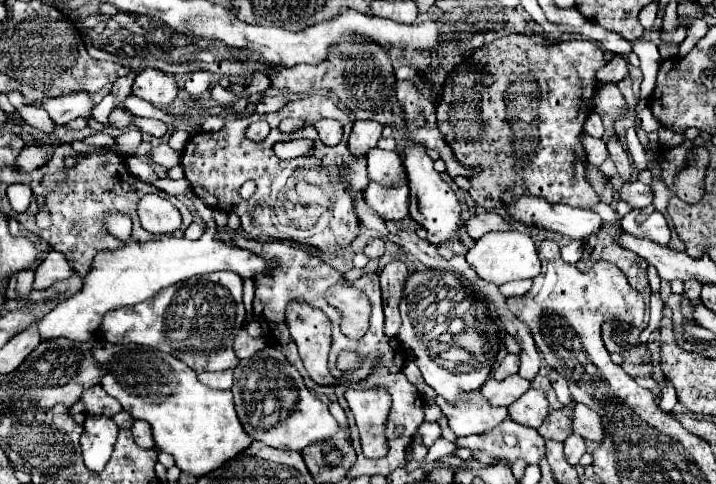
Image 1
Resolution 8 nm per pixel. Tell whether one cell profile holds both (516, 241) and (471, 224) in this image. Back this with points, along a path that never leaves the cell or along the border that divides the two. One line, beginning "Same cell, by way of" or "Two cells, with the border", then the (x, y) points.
Two cells, with the border (476, 241), (479, 240), (481, 236), (484, 236), (489, 232), (509, 231), (510, 229)

